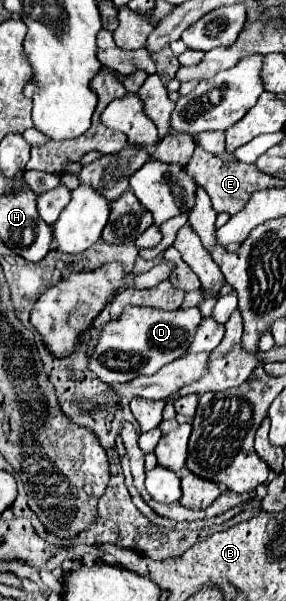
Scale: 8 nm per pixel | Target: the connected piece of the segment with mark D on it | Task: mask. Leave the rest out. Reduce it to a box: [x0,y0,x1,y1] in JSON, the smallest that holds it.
[89,305,201,383]

